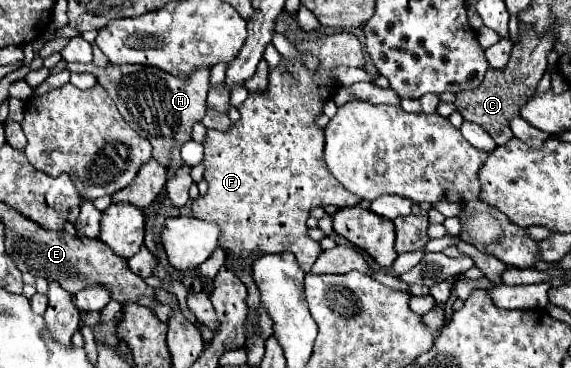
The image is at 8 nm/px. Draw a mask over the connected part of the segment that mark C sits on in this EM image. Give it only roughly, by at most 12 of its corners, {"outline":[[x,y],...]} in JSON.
{"outline":[[520,26],[504,70],[456,94],[466,122],[496,146],[512,138],[510,120],[534,96],[554,36]]}

